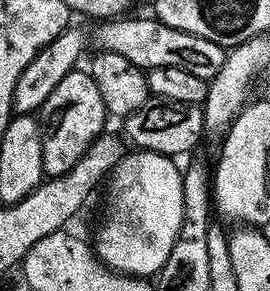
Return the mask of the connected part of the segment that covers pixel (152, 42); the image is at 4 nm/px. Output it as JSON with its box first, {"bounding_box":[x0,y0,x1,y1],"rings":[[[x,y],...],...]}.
{"bounding_box":[92,17,220,80],"rings":[[[115,17],[113,19],[107,19],[105,21],[99,22],[97,24],[98,27],[94,31],[94,39],[92,35],[92,43],[95,43],[95,48],[107,51],[108,53],[120,53],[120,57],[125,57],[128,62],[130,62],[130,66],[141,69],[143,72],[147,72],[152,70],[154,67],[171,67],[172,69],[184,69],[188,73],[192,73],[195,77],[200,77],[204,80],[211,80],[216,77],[216,73],[218,72],[218,65],[220,62],[220,48],[216,45],[216,41],[206,40],[204,37],[193,35],[190,32],[182,32],[180,29],[172,29],[168,25],[164,25],[160,20],[155,19],[153,17],[147,17],[147,19],[126,19],[130,17]]]}

